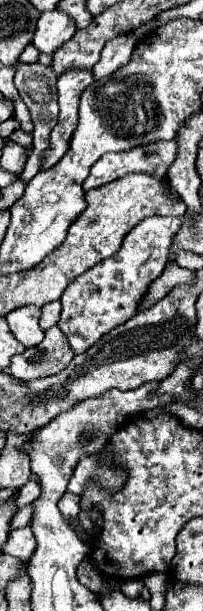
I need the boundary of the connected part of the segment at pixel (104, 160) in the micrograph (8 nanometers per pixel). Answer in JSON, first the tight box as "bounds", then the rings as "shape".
{"bounds":[83,141,175,191],"shape":[[[157,141],[145,147],[135,147],[125,153],[105,153],[85,179],[83,189],[91,191],[109,181],[115,181],[127,173],[153,173],[159,179],[167,177],[167,169],[175,159],[175,141]]]}

